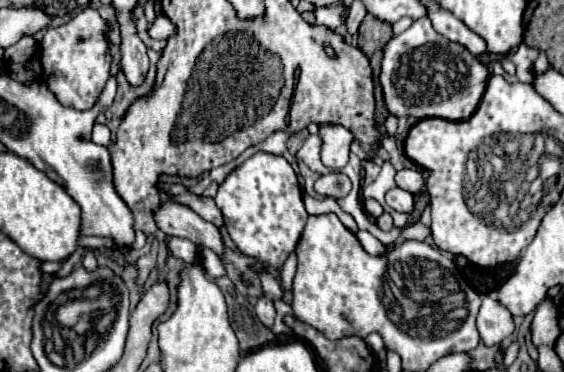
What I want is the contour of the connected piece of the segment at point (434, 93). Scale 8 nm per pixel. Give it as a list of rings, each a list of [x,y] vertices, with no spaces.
[[[422,17],[414,21],[410,29],[388,41],[378,79],[390,115],[462,121],[476,111],[486,89],[488,75],[488,69],[472,53],[468,53],[468,49],[436,33],[430,19]]]

